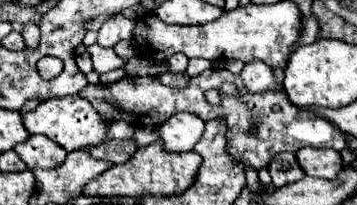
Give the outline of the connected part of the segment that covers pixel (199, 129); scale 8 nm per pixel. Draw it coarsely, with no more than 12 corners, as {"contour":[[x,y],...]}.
{"contour":[[174,114],[160,126],[166,152],[188,152],[200,140],[204,122]]}

